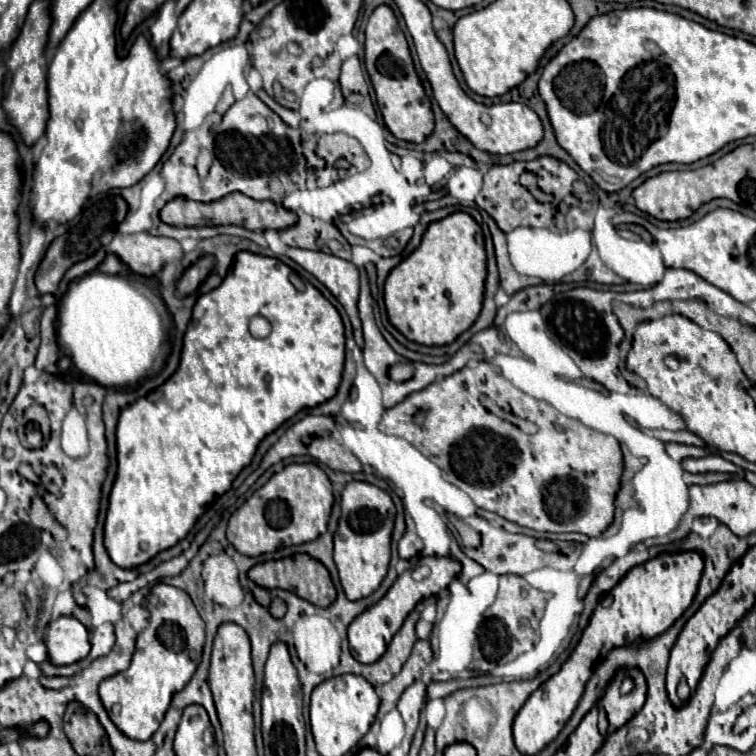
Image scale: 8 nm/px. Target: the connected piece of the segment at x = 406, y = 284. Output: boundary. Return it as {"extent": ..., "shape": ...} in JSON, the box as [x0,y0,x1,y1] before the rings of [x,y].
{"extent":[384,212,486,346],"shape":[[[454,212],[432,222],[422,244],[386,278],[384,302],[390,324],[408,340],[424,346],[452,344],[468,330],[482,310],[486,280],[486,250],[478,222],[466,212]]]}

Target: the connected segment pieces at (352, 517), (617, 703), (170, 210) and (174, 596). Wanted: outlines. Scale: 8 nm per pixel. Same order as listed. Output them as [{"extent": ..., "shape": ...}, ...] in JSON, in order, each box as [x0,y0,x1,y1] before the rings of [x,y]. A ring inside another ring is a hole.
[{"extent":[334,482,396,600],"shape":[[[348,482],[342,492],[342,516],[334,534],[334,562],[348,600],[360,600],[378,590],[388,572],[390,540],[396,506],[392,498],[374,484]]]},{"extent":[600,670,646,732],"shape":[[[620,670],[614,680],[608,684],[604,696],[600,698],[600,706],[608,714],[610,732],[622,728],[646,702],[646,680],[640,670]],[[632,678],[634,688],[628,694],[622,694],[622,680]]]},{"extent":[160,192,298,232],"shape":[[[232,192],[216,202],[194,202],[188,198],[174,198],[170,200],[162,210],[160,210],[160,220],[170,224],[170,226],[224,226],[224,224],[236,224],[242,226],[246,230],[254,230],[254,232],[264,232],[268,228],[272,230],[284,230],[292,224],[296,224],[298,216],[290,210],[284,210],[282,206],[276,206],[270,200],[258,202],[252,200],[240,192]]]},{"extent":[99,584,204,740],"shape":[[[154,584],[150,596],[146,598],[146,608],[150,612],[150,624],[146,630],[138,634],[136,652],[132,656],[132,664],[124,672],[118,672],[99,685],[99,696],[104,708],[110,712],[114,704],[120,706],[120,714],[112,716],[116,728],[132,740],[150,740],[152,734],[158,730],[164,710],[168,710],[172,694],[180,692],[192,674],[196,672],[196,664],[188,656],[188,640],[186,632],[194,630],[202,632],[204,622],[196,614],[190,596],[174,586],[168,584]]]}]

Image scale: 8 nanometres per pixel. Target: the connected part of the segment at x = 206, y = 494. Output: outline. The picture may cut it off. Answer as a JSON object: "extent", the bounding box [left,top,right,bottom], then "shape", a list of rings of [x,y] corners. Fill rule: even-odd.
{"extent":[104,252,344,570],"shape":[[[238,252],[234,266],[228,272],[228,276],[224,278],[224,282],[218,288],[202,294],[198,298],[198,302],[194,304],[192,320],[190,320],[188,330],[184,334],[184,346],[182,346],[178,370],[162,386],[158,386],[152,394],[138,398],[136,402],[122,408],[120,418],[118,418],[118,426],[116,426],[118,472],[116,472],[116,480],[114,480],[110,498],[108,498],[108,512],[106,512],[106,522],[104,522],[104,546],[108,550],[110,560],[116,566],[120,566],[124,570],[132,570],[132,568],[152,560],[158,552],[168,550],[174,544],[178,544],[180,540],[184,540],[186,534],[192,530],[194,522],[206,512],[208,504],[214,498],[228,492],[234,478],[240,474],[240,470],[252,462],[254,452],[256,452],[256,448],[264,436],[278,430],[296,412],[300,412],[304,408],[314,408],[314,406],[330,400],[336,394],[336,388],[338,388],[340,378],[342,378],[342,368],[344,368],[344,324],[342,324],[342,318],[338,320],[340,314],[336,312],[336,308],[314,286],[308,286],[304,292],[298,292],[288,278],[290,272],[292,270],[284,262],[280,262],[278,258],[268,258],[268,256],[260,256],[260,254],[252,254],[252,252]],[[252,316],[264,316],[266,320],[270,320],[272,332],[268,338],[260,340],[260,338],[254,338],[250,334],[248,324],[250,324]]]}

